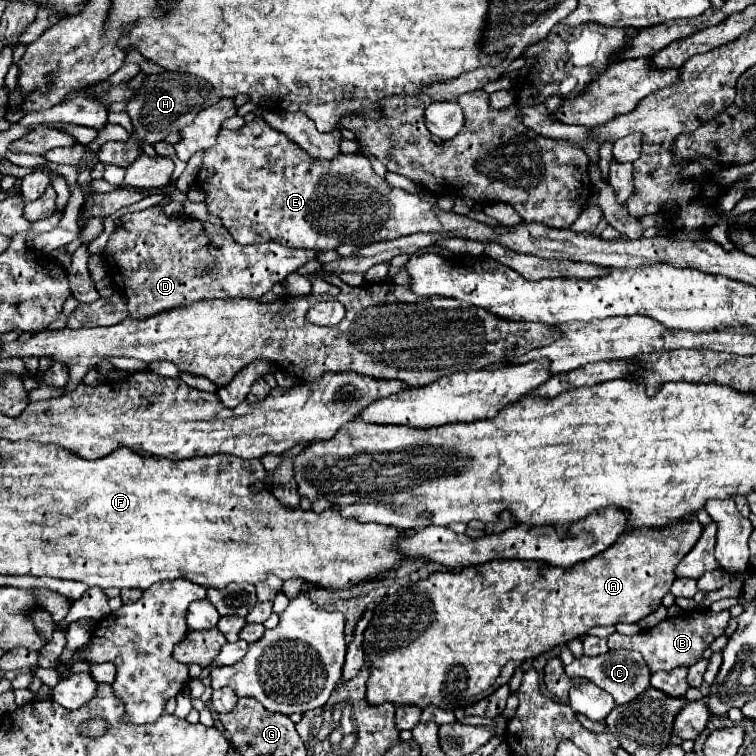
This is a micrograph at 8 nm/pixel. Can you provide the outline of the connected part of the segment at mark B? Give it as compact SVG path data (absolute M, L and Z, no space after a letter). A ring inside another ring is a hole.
M692 610L692 612L682 612L674 618L666 618L662 620L660 624L656 624L652 630L644 630L636 636L622 636L618 632L614 632L612 636L608 636L608 648L610 650L638 650L650 672L658 672L658 670L664 670L664 672L672 672L674 668L678 666L690 666L690 664L696 664L704 650L718 638L724 634L726 626L728 626L728 620L730 620L730 612L724 610L724 612L712 612L712 610Z

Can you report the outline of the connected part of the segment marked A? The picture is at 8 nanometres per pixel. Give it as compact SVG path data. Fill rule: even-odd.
M674 522L670 526L662 526L662 528L626 528L618 540L604 550L602 554L586 560L586 562L578 562L570 568L558 568L558 566L548 566L546 562L538 562L538 560L492 560L492 562L484 562L478 566L468 566L464 568L460 574L454 572L434 572L428 580L418 580L414 584L402 586L398 592L384 596L382 602L378 604L378 608L374 610L374 616L368 624L368 628L364 630L364 656L366 656L366 664L370 668L370 678L366 682L366 700L368 704L410 704L410 706L418 706L418 708L426 708L426 706L436 706L442 710L456 710L456 708L464 708L472 702L478 702L486 696L490 696L494 690L498 690L502 684L506 684L514 670L530 658L536 658L538 654L552 650L554 646L566 644L574 638L580 638L582 634L586 634L590 628L594 626L614 626L618 622L638 622L642 618L646 618L648 614L652 614L662 598L670 592L670 586L674 582L674 568L676 564L690 552L690 548L694 548L694 544L698 542L698 536L702 534L702 526L700 522Z

